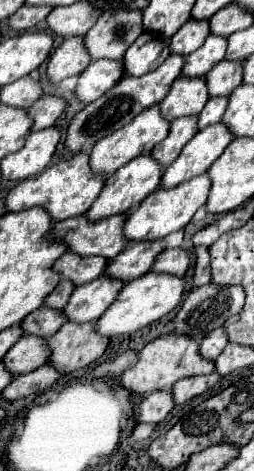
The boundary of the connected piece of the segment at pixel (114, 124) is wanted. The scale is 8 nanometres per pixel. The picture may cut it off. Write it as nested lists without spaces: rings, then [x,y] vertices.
[[[170,54],[166,58],[166,62],[156,68],[154,72],[148,72],[146,76],[140,78],[128,78],[124,76],[116,86],[112,86],[106,94],[102,94],[96,102],[90,102],[88,106],[84,106],[68,124],[66,128],[66,150],[70,150],[72,154],[82,152],[86,146],[94,146],[98,140],[102,140],[104,136],[124,128],[128,122],[132,122],[132,118],[136,114],[140,114],[142,110],[154,106],[154,102],[162,102],[164,96],[168,94],[172,82],[180,76],[184,58],[178,54]]]

